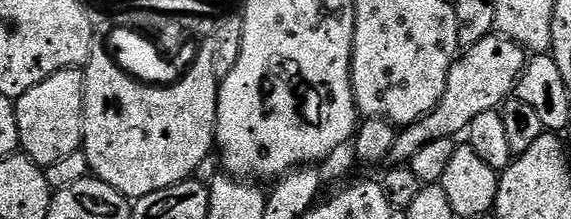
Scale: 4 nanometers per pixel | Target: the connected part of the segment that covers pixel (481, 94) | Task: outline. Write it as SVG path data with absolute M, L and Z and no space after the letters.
M492 33L484 37L484 41L476 41L476 45L465 48L448 73L448 85L436 109L432 109L432 113L426 115L420 123L403 127L395 134L394 148L391 149L389 158L395 164L402 165L432 141L461 136L470 123L480 117L480 113L501 108L502 104L515 94L518 79L527 62L528 51L521 43L497 33Z

